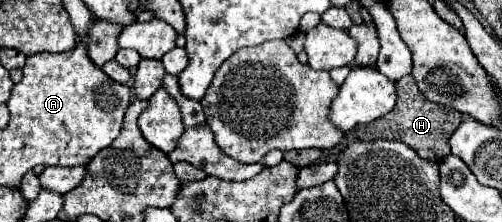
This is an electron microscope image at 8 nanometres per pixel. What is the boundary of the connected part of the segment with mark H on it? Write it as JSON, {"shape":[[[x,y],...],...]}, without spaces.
{"shape":[[[411,75],[395,81],[395,89],[397,89],[397,97],[399,97],[395,109],[391,113],[387,113],[387,117],[379,117],[379,121],[373,121],[371,125],[355,127],[355,135],[361,141],[373,141],[373,139],[401,141],[401,143],[409,145],[411,149],[415,149],[419,157],[423,157],[427,161],[435,161],[435,163],[441,161],[443,157],[447,157],[451,153],[449,151],[449,137],[463,121],[461,113],[455,109],[443,107],[439,103],[427,101],[423,97],[423,93],[417,89]]]}

